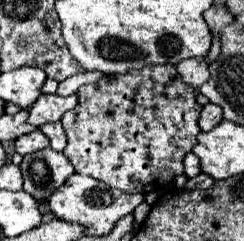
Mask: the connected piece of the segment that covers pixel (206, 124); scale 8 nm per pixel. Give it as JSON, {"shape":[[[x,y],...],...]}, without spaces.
{"shape":[[[205,104],[203,106],[203,112],[201,112],[201,118],[199,118],[199,128],[203,132],[215,128],[219,122],[223,120],[223,110],[217,106],[217,104]]]}

